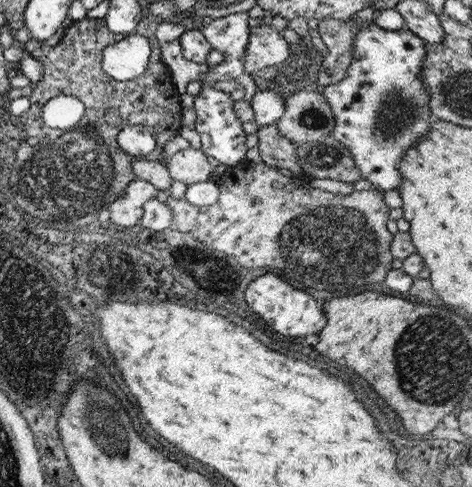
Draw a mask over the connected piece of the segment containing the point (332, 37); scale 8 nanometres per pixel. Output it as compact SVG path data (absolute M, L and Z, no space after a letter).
M323 19L318 21L318 33L327 48L321 67L315 77L315 85L336 84L345 77L345 71L352 59L354 33L362 28L365 21L341 19Z

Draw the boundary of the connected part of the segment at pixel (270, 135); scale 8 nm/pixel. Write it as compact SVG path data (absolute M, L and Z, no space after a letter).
M275 124L260 126L255 134L259 156L266 165L286 168L291 174L301 170L301 160L296 151L297 144L280 136Z

